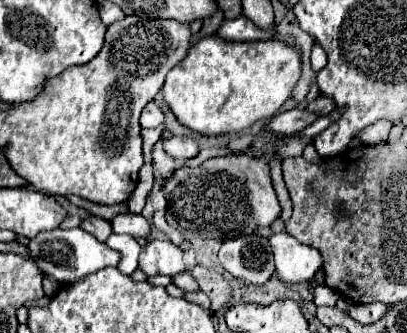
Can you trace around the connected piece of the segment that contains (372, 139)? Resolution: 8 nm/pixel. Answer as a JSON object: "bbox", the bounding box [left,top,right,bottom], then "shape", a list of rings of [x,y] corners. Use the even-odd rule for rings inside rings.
{"bbox":[359,119,391,145],"shape":[[[379,119],[371,125],[367,125],[365,129],[359,131],[359,141],[365,143],[365,145],[377,145],[377,143],[385,143],[387,141],[387,135],[389,135],[389,129],[391,129],[391,121],[385,121],[385,119]]]}

